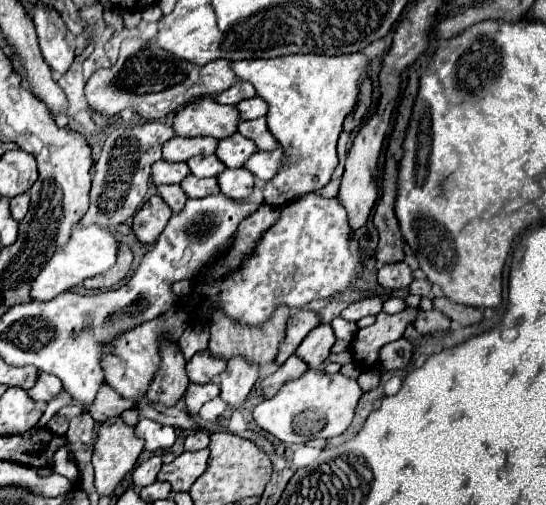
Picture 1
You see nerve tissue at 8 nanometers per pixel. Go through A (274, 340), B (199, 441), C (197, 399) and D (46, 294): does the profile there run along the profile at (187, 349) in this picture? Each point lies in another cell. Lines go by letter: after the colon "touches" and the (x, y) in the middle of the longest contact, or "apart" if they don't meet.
A: touches (209, 335)
B: apart
C: apart
D: apart

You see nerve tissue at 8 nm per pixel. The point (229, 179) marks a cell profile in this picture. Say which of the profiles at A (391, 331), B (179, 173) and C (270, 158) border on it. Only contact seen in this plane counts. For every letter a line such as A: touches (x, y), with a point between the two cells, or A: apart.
A: apart
B: apart
C: touches (250, 171)

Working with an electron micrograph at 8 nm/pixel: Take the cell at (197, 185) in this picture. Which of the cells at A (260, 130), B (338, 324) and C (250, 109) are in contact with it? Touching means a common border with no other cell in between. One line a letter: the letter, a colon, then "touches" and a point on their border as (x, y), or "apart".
A: apart
B: apart
C: apart

